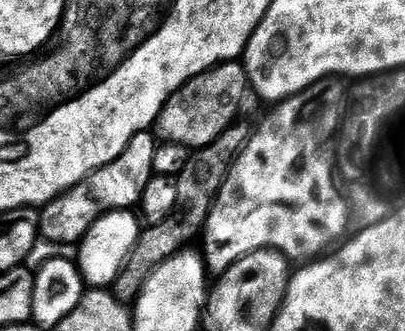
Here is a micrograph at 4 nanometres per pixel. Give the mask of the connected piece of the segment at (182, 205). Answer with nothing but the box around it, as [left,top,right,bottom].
[114,124,250,304]

